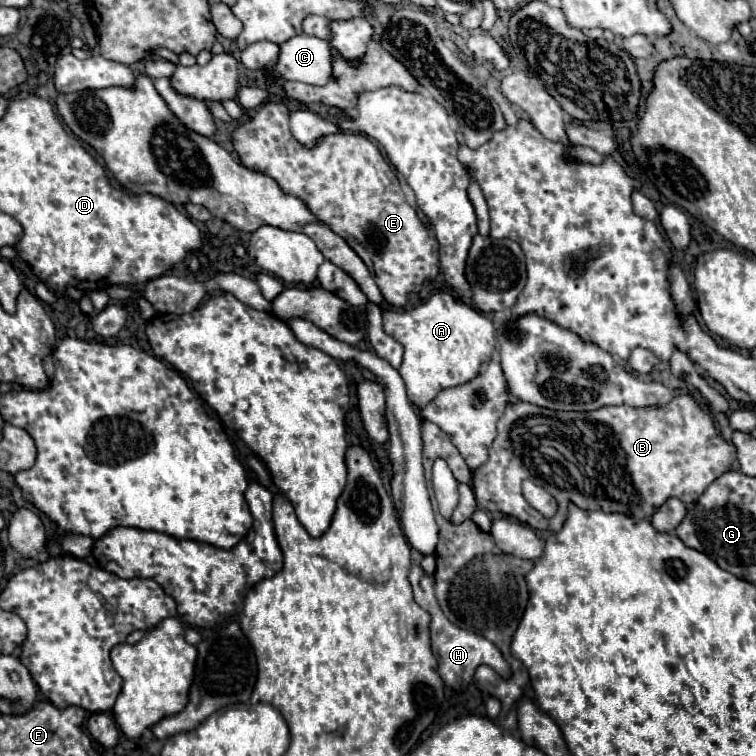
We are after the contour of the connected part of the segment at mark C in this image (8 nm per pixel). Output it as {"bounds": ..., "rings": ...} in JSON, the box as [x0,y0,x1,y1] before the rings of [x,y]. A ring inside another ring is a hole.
{"bounds":[274,36,332,86],"rings":[[[294,36],[280,46],[274,76],[324,86],[332,76],[332,46],[316,36]]]}

